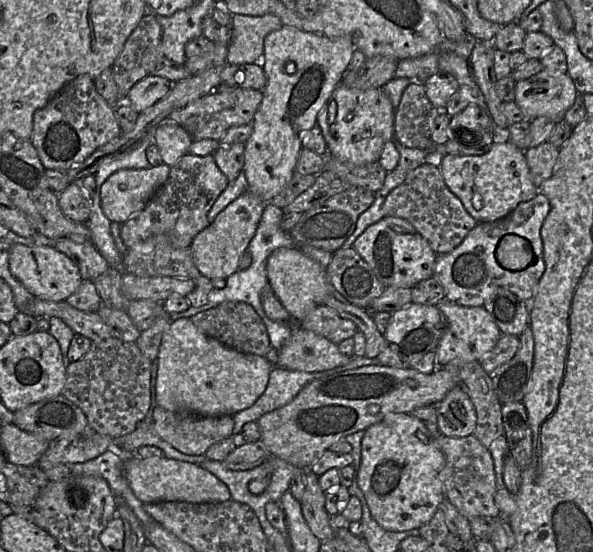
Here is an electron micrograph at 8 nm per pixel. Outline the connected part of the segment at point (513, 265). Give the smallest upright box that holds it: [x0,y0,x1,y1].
[496,234,534,271]

